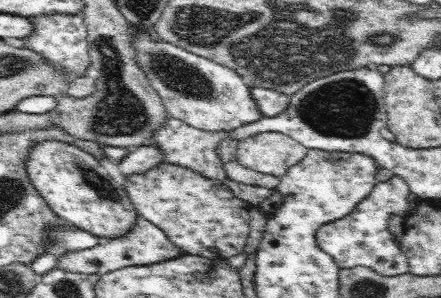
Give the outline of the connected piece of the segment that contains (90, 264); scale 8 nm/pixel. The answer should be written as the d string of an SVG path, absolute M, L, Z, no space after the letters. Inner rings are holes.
M139 215L133 228L125 235L106 240L103 244L97 244L95 247L90 247L86 250L66 252L64 256L60 256L55 269L67 270L70 273L99 274L102 276L127 267L144 267L163 263L164 261L175 259L181 254L183 254L181 248L172 244L161 228Z

